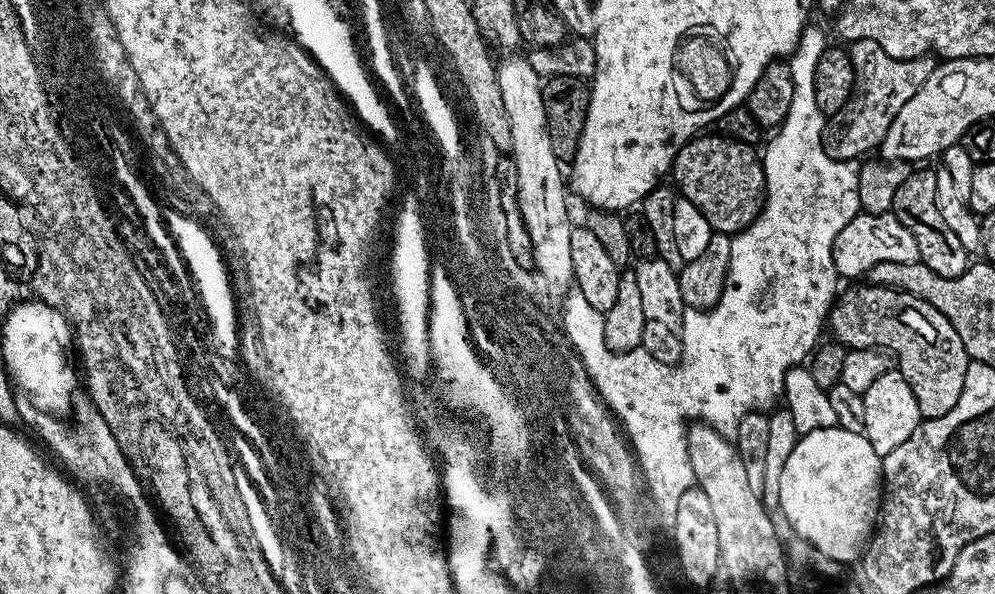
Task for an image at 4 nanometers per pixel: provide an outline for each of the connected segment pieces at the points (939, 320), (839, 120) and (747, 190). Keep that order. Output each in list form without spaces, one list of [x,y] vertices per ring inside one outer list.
[[[860,283],[857,288],[848,288],[845,292],[843,289],[839,293],[836,303],[833,304],[831,313],[826,321],[830,332],[832,328],[831,339],[835,343],[843,344],[849,350],[854,348],[883,348],[891,352],[898,361],[898,371],[904,375],[906,382],[910,382],[910,390],[914,390],[914,398],[920,407],[921,417],[926,420],[933,420],[934,418],[942,418],[942,414],[950,414],[950,410],[954,410],[954,406],[958,406],[958,398],[962,398],[962,382],[966,382],[966,370],[970,363],[966,346],[962,346],[962,338],[958,338],[958,330],[954,330],[954,326],[950,326],[950,318],[946,318],[946,314],[934,310],[934,306],[930,306],[930,302],[922,302],[922,298],[914,298],[914,294],[909,292],[901,292],[894,288],[884,288],[880,284]]]
[[[853,40],[850,44],[854,70],[856,71],[856,85],[852,96],[838,110],[838,114],[827,117],[824,126],[824,151],[836,160],[859,161],[868,151],[879,149],[886,137],[890,124],[897,117],[899,110],[918,94],[922,82],[930,78],[930,74],[937,66],[937,61],[931,55],[919,56],[913,60],[899,60],[890,58],[878,42],[869,40]]]
[[[708,134],[697,135],[675,149],[670,169],[671,183],[683,199],[694,202],[694,206],[702,210],[713,232],[742,232],[756,221],[764,207],[766,181],[761,157],[751,144],[719,134],[704,135]]]

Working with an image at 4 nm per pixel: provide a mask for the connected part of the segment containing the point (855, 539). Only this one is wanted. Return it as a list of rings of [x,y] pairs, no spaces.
[[[835,427],[803,433],[794,450],[790,450],[790,459],[782,469],[778,498],[779,511],[784,511],[789,526],[799,539],[814,546],[814,550],[826,558],[851,566],[863,557],[882,511],[882,457],[859,432]]]

